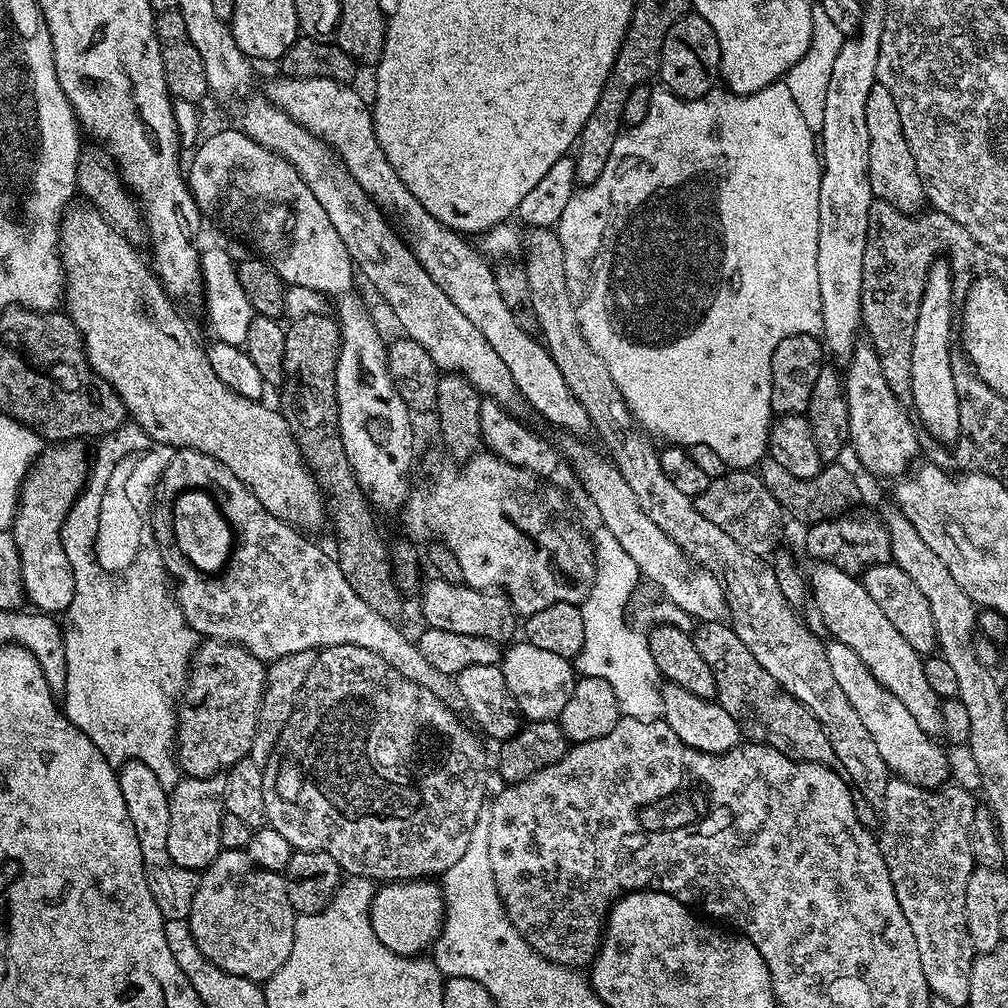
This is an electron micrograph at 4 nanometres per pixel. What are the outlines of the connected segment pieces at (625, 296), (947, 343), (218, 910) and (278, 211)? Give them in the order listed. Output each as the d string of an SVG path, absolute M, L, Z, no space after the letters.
M784 82L766 86L749 96L738 96L727 90L713 90L707 96L700 97L697 100L683 100L667 90L656 90L653 91L650 98L649 113L646 114L645 120L640 125L632 126L632 129L638 132L638 146L644 152L640 152L640 168L634 168L634 208L626 208L624 230L622 230L620 244L610 244L610 246L606 246L608 248L606 252L600 250L596 256L594 254L564 254L566 282L572 295L572 303L576 306L576 322L582 330L582 338L590 346L590 350L594 354L598 354L598 358L602 358L602 362L606 362L606 366L610 370L610 374L614 378L630 414L649 437L655 438L657 441L664 440L660 442L668 446L691 446L694 444L710 446L710 450L714 450L714 454L718 454L718 458L722 458L722 462L729 469L755 469L760 461L765 459L768 451L768 430L774 419L772 403L770 402L774 350L778 346L778 342L782 342L782 338L790 338L794 334L802 334L803 332L816 336L824 331L822 294L818 290L818 190L820 189L822 157L818 151L817 133L812 132L810 126L806 126L806 118L802 118L802 110L798 110L788 85Z
M937 258L931 264L927 274L926 284L921 298L918 318L916 318L916 328L914 328L914 342L912 346L911 360L911 392L910 402L915 417L919 425L940 442L955 443L960 435L960 415L958 414L957 391L954 387L954 376L952 368L952 358L954 355L952 346L952 336L954 340L954 312L952 316L952 298L954 296L954 284L952 282L954 270L951 263L944 258Z
M221 850L208 867L199 873L200 885L192 899L186 921L192 943L222 970L257 982L266 982L290 958L294 946L294 926L297 912L290 906L286 882L278 872L268 872L252 863L247 851Z
M235 126L206 136L195 145L192 165L186 168L188 189L201 213L205 217L213 216L221 220L230 231L245 236L260 251L257 253L280 275L285 285L309 287L327 298L346 295L352 288L352 272L354 276L350 254L342 238L338 238L338 230L334 230L326 210L322 210L318 198L310 194L310 186L300 180L292 161L282 158L277 152L266 150L266 146L254 142L254 138Z

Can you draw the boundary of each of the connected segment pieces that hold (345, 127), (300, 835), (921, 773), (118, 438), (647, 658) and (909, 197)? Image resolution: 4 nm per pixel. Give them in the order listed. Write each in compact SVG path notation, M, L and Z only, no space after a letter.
M283 74L277 75L277 77L277 80L270 81L268 88L266 87L269 101L282 109L290 118L294 118L294 122L298 122L306 130L310 130L310 134L322 138L322 142L326 142L340 155L341 162L346 166L346 170L350 170L354 182L358 182L358 186L362 186L362 190L366 190L370 199L380 207L380 211L388 217L400 235L404 237L404 243L412 251L414 258L418 258L418 262L422 262L422 270L426 270L426 274L430 274L430 278L434 278L434 282L438 282L438 286L442 286L446 298L450 298L450 302L454 302L454 306L458 306L458 310L462 310L462 314L466 314L466 318L470 318L470 322L474 322L474 326L478 326L478 330L482 330L482 338L486 338L486 342L490 342L490 346L494 346L494 354L498 354L498 358L502 358L506 370L510 370L510 378L514 382L519 399L521 401L524 399L538 415L549 420L556 427L565 428L563 430L565 433L577 438L591 437L593 431L590 414L586 414L582 402L578 402L578 398L574 398L570 386L566 386L566 378L562 378L562 370L558 370L548 349L535 335L532 337L522 325L516 324L517 313L510 311L506 302L502 302L502 294L498 294L498 282L493 265L485 259L477 247L475 249L472 245L467 244L464 241L467 239L461 233L455 232L452 228L444 228L442 222L438 222L426 210L426 206L422 206L422 202L418 202L418 198L414 198L414 194L410 194L410 190L406 190L406 182L402 182L402 178L398 178L394 166L390 166L386 154L382 154L382 146L378 146L374 134L374 122L369 101L363 100L355 92L355 87L339 84L330 78L290 78Z
M339 644L336 650L342 650L342 662L362 662L362 684L368 684L368 752L364 746L364 758L360 760L350 760L346 764L346 770L330 770L330 778L320 778L320 782L312 782L318 786L283 786L286 790L302 790L302 792L288 792L296 800L296 808L280 808L280 800L272 796L270 790L262 790L262 798L266 798L266 824L273 828L290 844L293 850L302 852L325 852L338 862L338 866L345 873L351 874L356 878L367 878L373 882L395 882L397 880L414 880L417 878L436 878L439 877L462 854L466 851L466 846L472 837L472 830L476 827L480 816L480 799L484 792L480 789L480 779L484 776L484 754L479 746L464 733L462 725L456 721L456 716L452 713L453 709L439 700L430 690L418 686L412 680L407 680L398 670L394 670L386 663L377 652L366 650L362 646L350 646L349 644Z
M832 640L824 653L826 662L830 662L830 674L834 674L842 694L846 694L846 702L854 706L858 718L862 718L862 726L866 726L874 738L874 746L878 746L878 754L882 754L882 762L886 762L889 773L923 788L941 787L949 779L948 756L936 745L937 741L927 736L918 722L914 722L914 714L910 714L910 710L902 706L890 690L876 681L874 674L866 670L862 658L858 658L850 646Z
M135 422L125 423L123 428L103 437L97 444L100 445L96 448L96 456L94 452L88 483L84 486L82 499L64 520L65 529L62 533L66 558L70 562L74 574L74 602L70 602L68 611L62 616L66 666L62 711L68 717L69 722L78 726L78 730L82 730L82 734L86 734L86 738L90 738L90 742L94 742L94 746L98 746L98 750L108 759L109 764L119 766L125 760L137 760L148 766L150 770L154 770L154 774L163 788L171 790L182 776L175 750L178 701L188 682L188 669L192 666L192 656L196 653L202 640L202 637L186 622L180 607L176 604L173 589L170 587L168 569L164 567L165 553L157 547L153 527L146 526L144 523L145 513L152 512L147 504L145 491L147 484L152 485L153 480L163 474L174 450L169 444L163 444L150 438L150 434L146 434Z
M606 566L596 567L595 578L587 597L581 601L583 610L582 620L585 627L580 653L574 657L574 667L580 676L593 676L610 682L610 690L614 690L614 698L618 698L621 717L629 716L639 720L655 720L663 713L661 685L656 684L658 673L654 659L650 656L648 633L650 622L647 622L650 606L646 602L640 603L636 597L636 590L631 586L614 586L614 572L606 570Z
M878 83L872 87L870 98L866 98L866 130L870 130L868 173L873 197L883 198L903 212L919 213L920 203L923 205L926 200L924 187L918 178L918 170L914 166L910 146L904 137L896 99L888 93L886 86Z

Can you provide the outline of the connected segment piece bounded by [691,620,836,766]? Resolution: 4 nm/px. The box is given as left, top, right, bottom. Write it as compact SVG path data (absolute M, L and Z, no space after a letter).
M705 620L695 626L696 632L691 633L693 646L697 648L703 662L710 666L716 687L715 699L722 706L722 710L726 710L726 714L730 714L730 718L738 722L741 733L749 741L770 746L786 754L791 760L805 760L829 766L836 764L834 746L830 746L830 737L825 728L810 714L806 706L799 704L785 688L774 682L774 678L770 678L770 674L766 674L766 670L762 670L762 666L758 666L758 658L754 658L750 650L746 650L742 638L738 638L738 634L731 626L718 620Z

